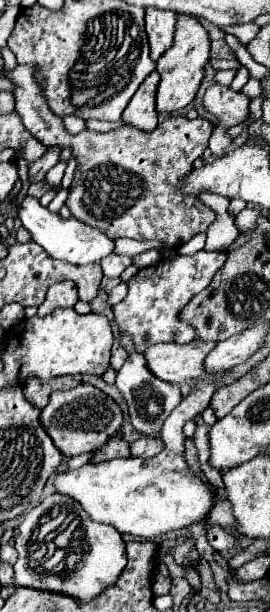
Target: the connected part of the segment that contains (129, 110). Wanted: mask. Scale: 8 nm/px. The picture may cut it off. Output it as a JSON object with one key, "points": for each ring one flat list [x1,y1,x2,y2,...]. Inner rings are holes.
{"points":[[156,70,142,82,140,90,132,96,132,102,126,106,122,120,140,130,154,130,158,126,156,114,156,86,160,84,160,74]]}

